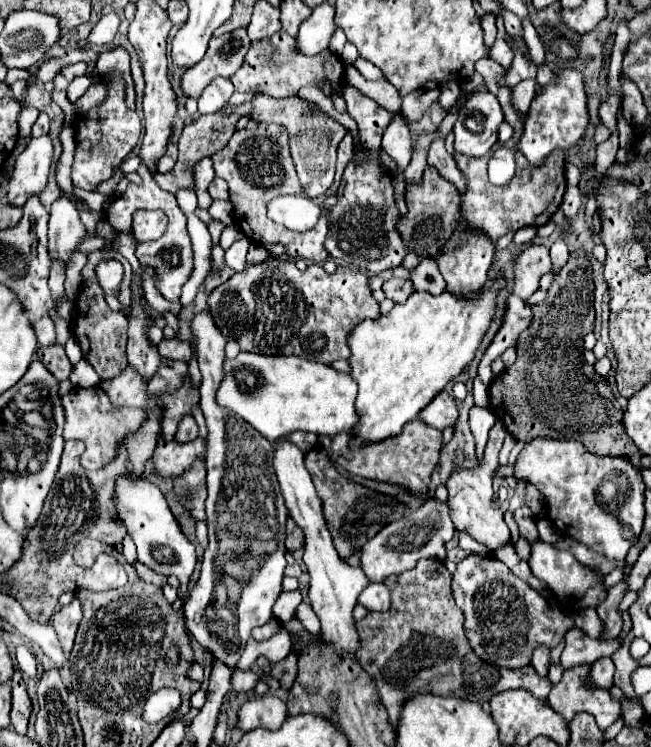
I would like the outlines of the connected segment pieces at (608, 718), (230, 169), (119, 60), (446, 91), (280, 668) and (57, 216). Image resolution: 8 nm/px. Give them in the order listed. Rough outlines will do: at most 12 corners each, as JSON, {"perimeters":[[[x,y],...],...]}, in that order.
{"perimeters":[[[589,666],[565,670],[547,702],[565,718],[589,712],[607,730],[621,716],[609,690],[583,684]],[[249,122],[211,156],[253,242],[323,264],[327,214],[305,234],[267,218],[305,194],[285,126]],[[123,46],[101,52],[97,72],[117,68],[127,86],[127,106],[135,108],[129,54]],[[449,80],[441,86],[439,104],[447,114],[457,102],[459,82]],[[297,656],[273,664],[273,678],[283,690],[291,688],[297,676]],[[67,198],[51,206],[51,260],[67,266],[85,238],[77,208]]]}

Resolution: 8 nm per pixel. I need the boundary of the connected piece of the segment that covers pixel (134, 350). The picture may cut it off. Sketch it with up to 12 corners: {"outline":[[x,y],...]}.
{"outline":[[133,276],[133,318],[129,320],[127,360],[143,380],[159,368],[161,356],[147,342],[151,318],[139,304],[141,278]]}

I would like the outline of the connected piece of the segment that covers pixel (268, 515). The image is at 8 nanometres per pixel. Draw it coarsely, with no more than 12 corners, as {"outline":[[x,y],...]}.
{"outline":[[191,320],[209,548],[189,634],[235,668],[281,592],[273,444],[215,402],[225,338]]}

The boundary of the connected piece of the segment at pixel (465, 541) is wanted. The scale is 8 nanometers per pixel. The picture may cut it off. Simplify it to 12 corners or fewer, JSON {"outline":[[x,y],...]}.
{"outline":[[459,532],[459,548],[487,554],[469,534]]}

